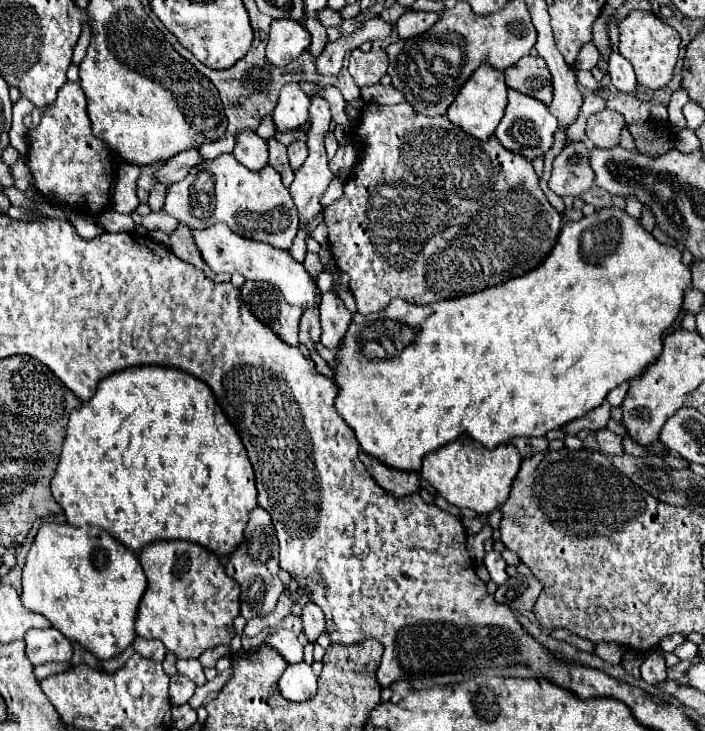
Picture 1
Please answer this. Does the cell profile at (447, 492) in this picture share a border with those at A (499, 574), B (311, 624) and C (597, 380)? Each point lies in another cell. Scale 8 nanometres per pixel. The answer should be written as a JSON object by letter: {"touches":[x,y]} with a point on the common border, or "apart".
{"A":"apart","B":"apart","C":{"touches":[455,439]}}

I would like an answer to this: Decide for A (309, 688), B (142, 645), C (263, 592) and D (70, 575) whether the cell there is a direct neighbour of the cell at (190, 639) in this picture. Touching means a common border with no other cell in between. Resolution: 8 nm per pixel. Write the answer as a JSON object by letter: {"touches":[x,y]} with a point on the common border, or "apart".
{"A":"apart","B":{"touches":[156,639]},"C":{"touches":[236,583]},"D":{"touches":[143,593]}}

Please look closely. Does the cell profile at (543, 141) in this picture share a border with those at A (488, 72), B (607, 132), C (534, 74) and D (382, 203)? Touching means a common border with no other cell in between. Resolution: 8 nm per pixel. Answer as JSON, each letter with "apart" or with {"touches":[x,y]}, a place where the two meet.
{"A":{"touches":[504,111]},"B":"apart","C":{"touches":[529,96]},"D":{"touches":[511,151]}}

